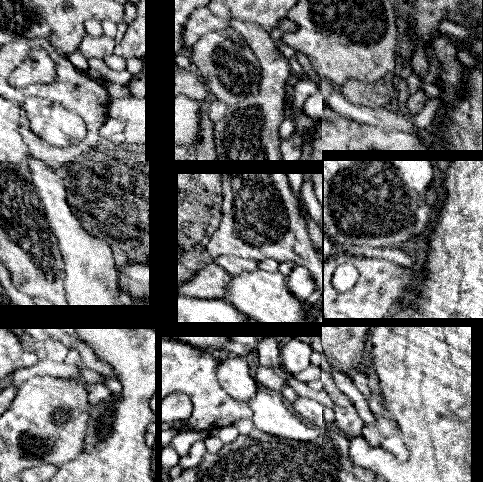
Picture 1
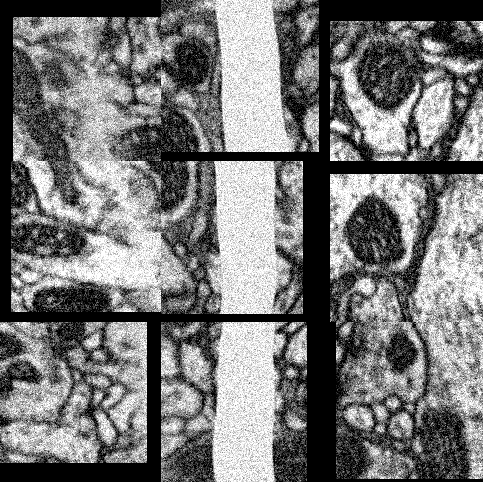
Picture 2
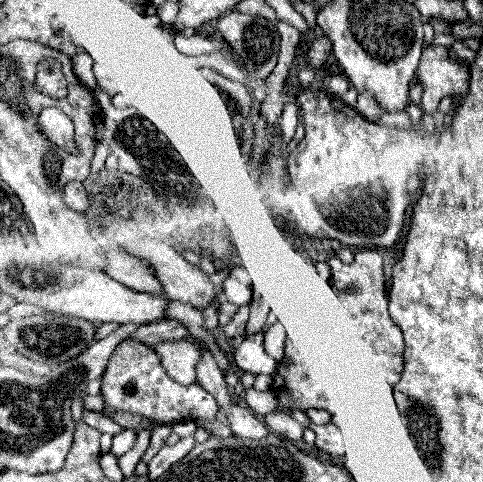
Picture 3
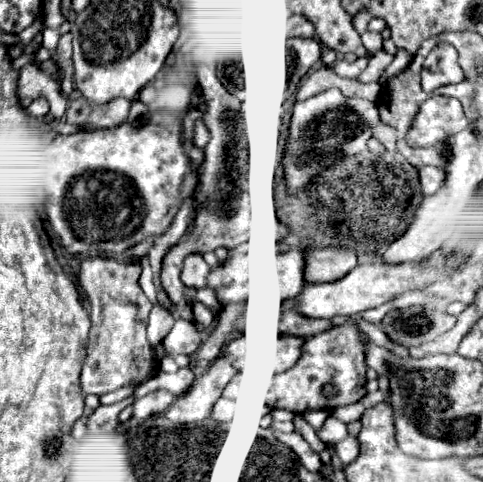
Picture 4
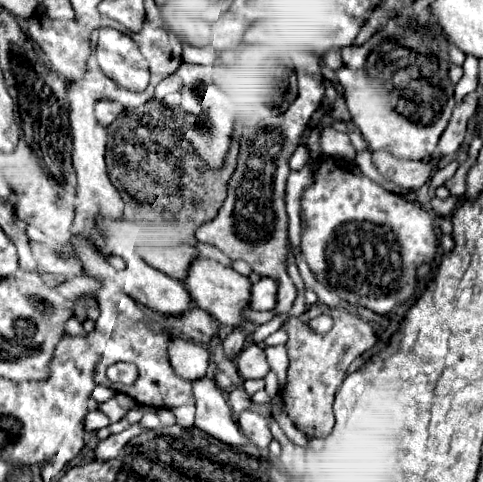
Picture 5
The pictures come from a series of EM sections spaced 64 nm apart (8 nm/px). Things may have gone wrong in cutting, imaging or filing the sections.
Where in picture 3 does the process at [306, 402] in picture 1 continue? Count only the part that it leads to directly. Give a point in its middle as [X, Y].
[282, 424]

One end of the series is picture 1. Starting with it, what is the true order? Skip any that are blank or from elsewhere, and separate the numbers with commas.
1, 5, 4, 3, 2

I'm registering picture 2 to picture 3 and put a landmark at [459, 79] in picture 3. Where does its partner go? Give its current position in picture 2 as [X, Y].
[457, 118]

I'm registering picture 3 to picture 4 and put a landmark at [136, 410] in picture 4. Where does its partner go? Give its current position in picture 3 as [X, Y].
[296, 428]

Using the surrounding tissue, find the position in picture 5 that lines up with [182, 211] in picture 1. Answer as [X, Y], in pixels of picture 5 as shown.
[180, 187]

